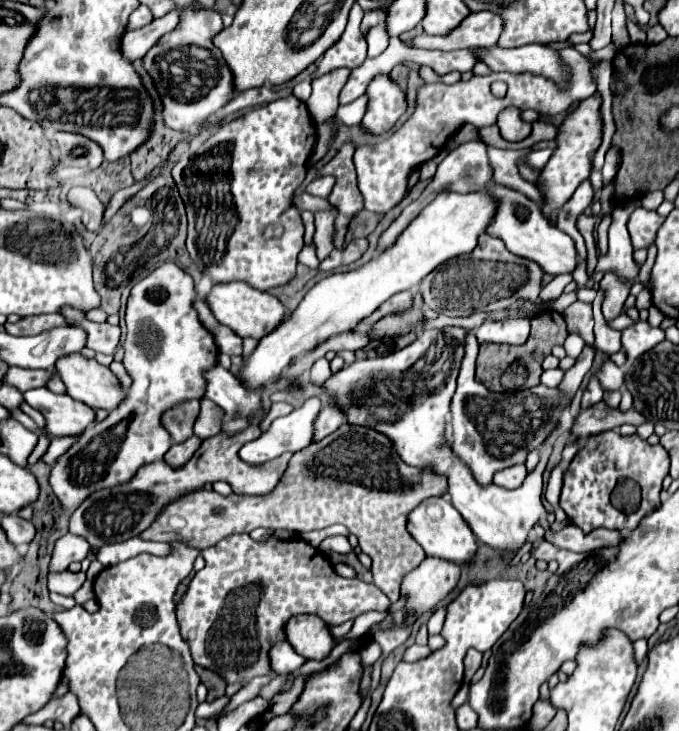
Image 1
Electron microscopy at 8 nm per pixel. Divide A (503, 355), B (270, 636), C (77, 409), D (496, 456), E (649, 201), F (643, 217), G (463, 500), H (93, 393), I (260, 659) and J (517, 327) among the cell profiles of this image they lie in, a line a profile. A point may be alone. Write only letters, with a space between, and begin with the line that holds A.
A
B I
C
D
E
F
G
H
J

